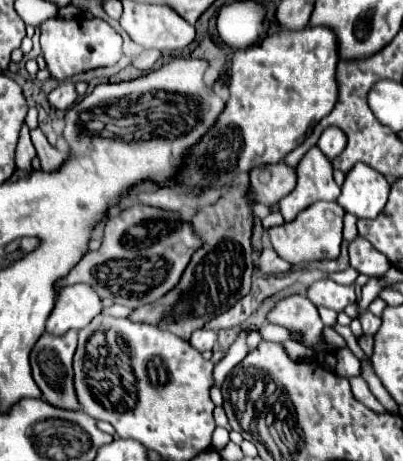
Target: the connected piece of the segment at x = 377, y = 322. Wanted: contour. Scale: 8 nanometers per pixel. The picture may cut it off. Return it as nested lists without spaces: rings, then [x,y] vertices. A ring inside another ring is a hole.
[[[364,314],[360,317],[360,323],[364,335],[374,336],[379,330],[382,320],[372,314]]]

